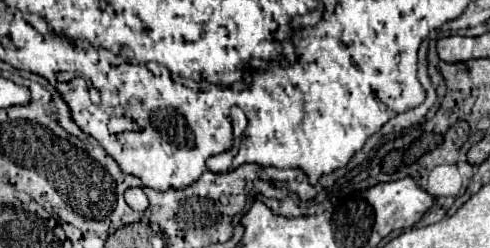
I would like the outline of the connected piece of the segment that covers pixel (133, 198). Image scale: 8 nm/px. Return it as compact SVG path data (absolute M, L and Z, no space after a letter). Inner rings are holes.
M127 189L125 191L125 201L135 211L145 211L147 209L147 197L143 195L141 189Z

